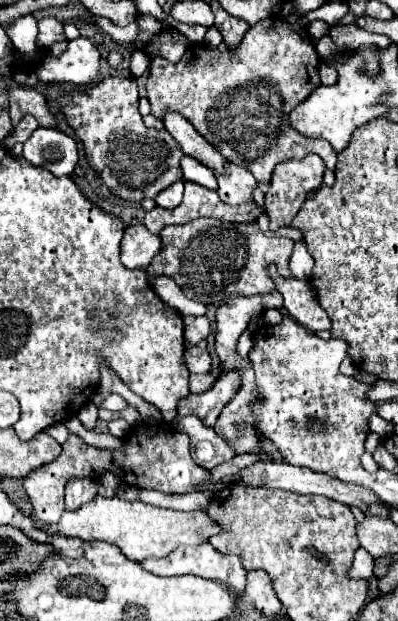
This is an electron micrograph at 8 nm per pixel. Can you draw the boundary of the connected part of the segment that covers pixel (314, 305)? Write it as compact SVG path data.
M269 266L269 276L275 282L275 288L285 298L285 310L293 320L303 324L311 332L319 330L331 330L331 320L323 308L319 308L319 302L311 296L309 284L299 282L295 278L281 278L275 266Z

